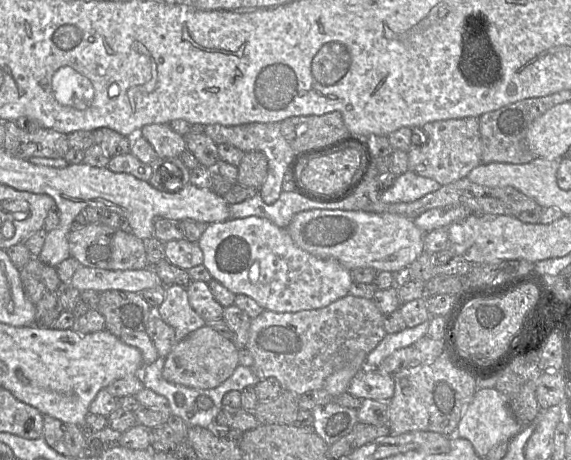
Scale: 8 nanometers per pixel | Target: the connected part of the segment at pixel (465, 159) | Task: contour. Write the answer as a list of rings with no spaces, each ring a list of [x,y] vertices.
[[[467,117],[467,118],[447,119],[447,120],[438,120],[438,121],[429,122],[423,125],[421,128],[419,128],[419,130],[417,131],[417,135],[419,135],[422,138],[421,144],[415,144],[415,145],[411,144],[411,147],[408,151],[408,170],[420,176],[433,179],[437,181],[441,186],[450,184],[461,178],[467,177],[468,173],[472,169],[474,169],[476,166],[482,163],[481,162],[482,141],[481,141],[481,136],[480,136],[479,117]]]

